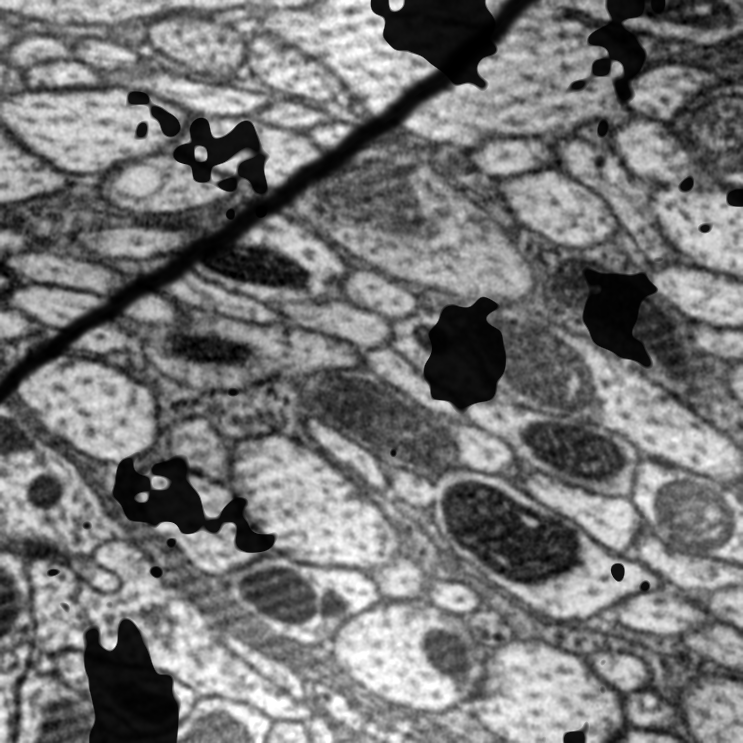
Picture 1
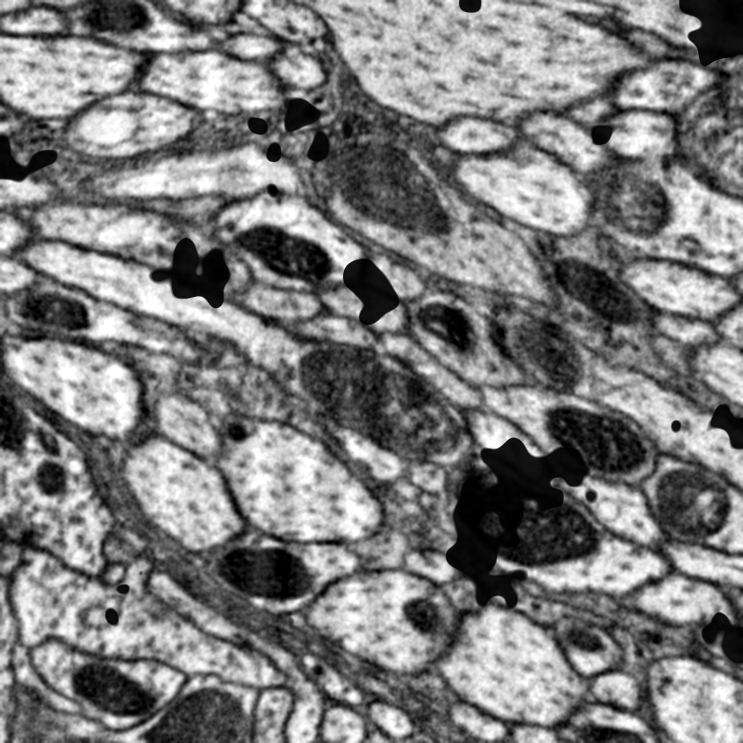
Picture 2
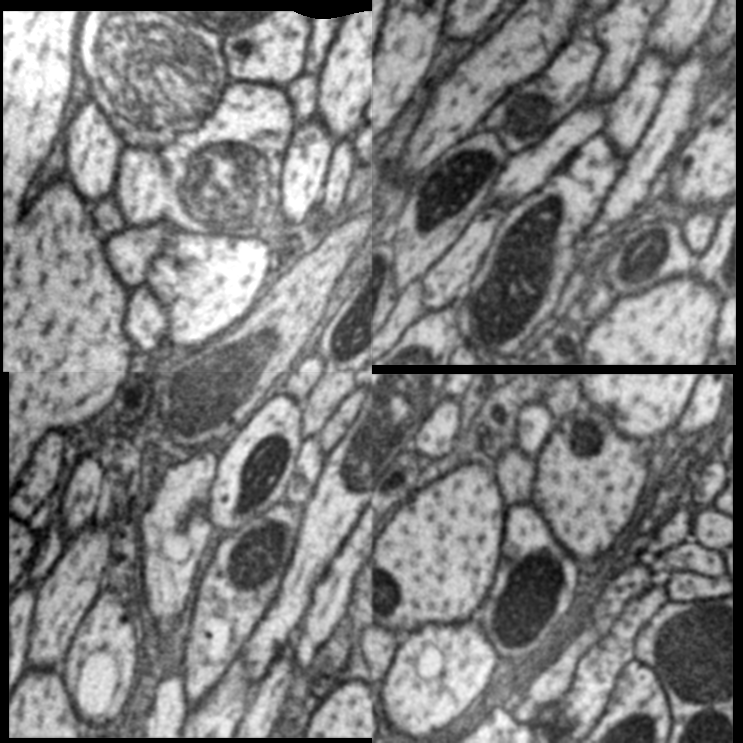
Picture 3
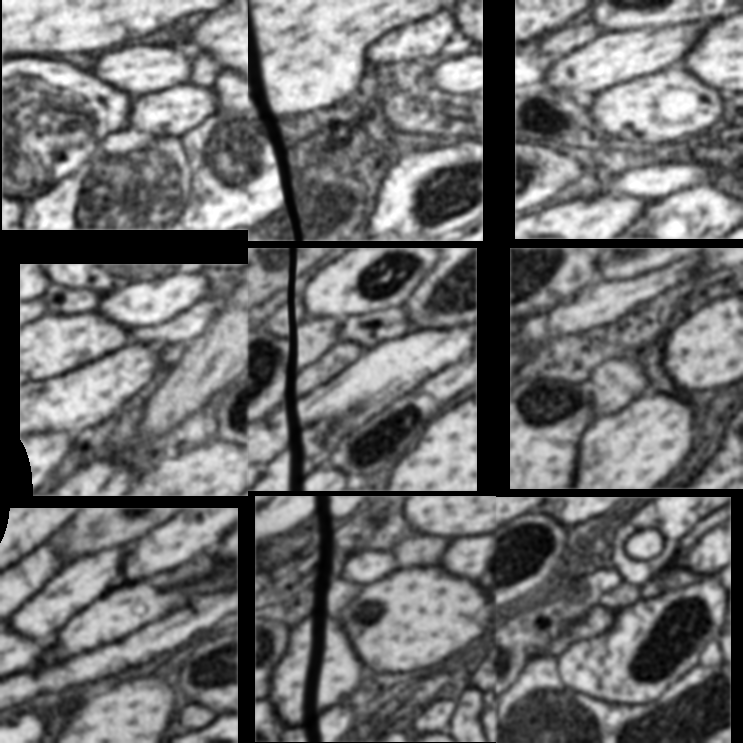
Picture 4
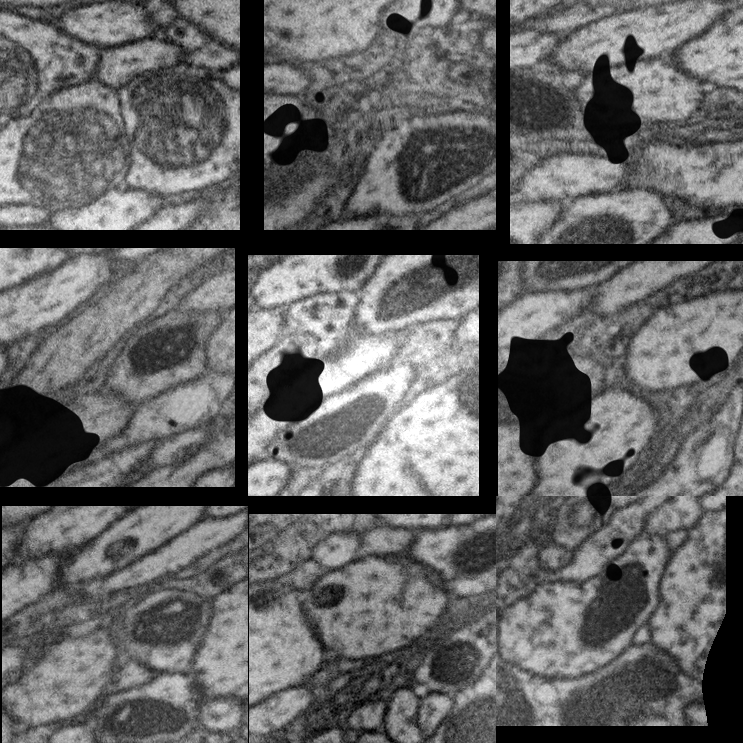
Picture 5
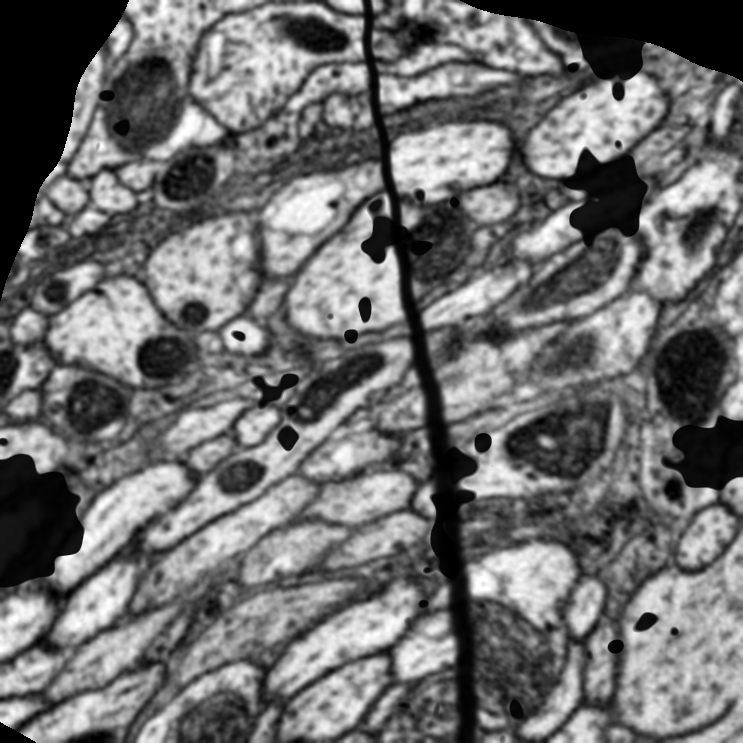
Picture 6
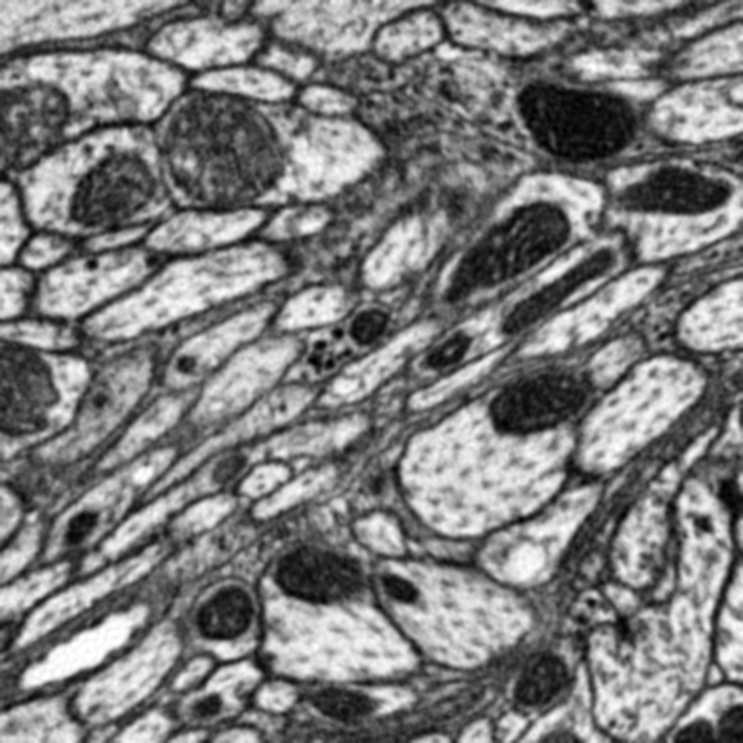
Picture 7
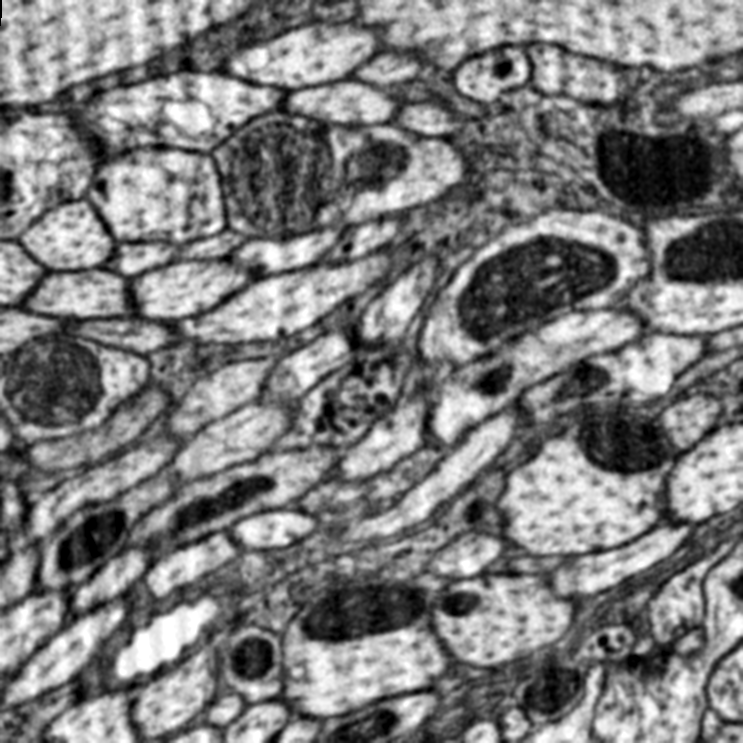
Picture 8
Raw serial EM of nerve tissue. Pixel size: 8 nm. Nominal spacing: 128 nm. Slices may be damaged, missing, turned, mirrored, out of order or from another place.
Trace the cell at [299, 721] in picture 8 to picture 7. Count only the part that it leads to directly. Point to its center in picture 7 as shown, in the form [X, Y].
[280, 696]

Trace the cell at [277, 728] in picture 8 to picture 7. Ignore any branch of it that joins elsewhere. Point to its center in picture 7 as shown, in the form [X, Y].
[225, 693]

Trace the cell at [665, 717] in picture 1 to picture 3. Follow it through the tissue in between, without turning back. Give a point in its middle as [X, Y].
[699, 230]

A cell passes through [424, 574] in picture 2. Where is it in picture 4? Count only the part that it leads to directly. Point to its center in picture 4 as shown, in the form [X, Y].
[364, 568]

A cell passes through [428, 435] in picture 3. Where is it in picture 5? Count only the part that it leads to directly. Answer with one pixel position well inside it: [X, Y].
[261, 480]

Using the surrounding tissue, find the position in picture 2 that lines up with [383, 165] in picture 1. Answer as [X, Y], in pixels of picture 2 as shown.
[380, 148]

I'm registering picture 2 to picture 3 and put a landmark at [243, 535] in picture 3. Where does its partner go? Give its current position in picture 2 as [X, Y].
[240, 249]

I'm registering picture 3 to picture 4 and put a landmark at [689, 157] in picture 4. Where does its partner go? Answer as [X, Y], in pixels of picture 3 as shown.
[146, 706]

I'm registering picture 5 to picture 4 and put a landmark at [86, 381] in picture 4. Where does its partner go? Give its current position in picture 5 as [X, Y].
[0, 309]

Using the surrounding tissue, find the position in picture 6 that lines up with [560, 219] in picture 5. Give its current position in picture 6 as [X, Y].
[593, 299]

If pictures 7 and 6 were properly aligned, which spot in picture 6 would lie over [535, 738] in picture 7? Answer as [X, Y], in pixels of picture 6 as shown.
[145, 146]

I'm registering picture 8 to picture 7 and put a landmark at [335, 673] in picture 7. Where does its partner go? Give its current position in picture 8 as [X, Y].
[339, 707]

